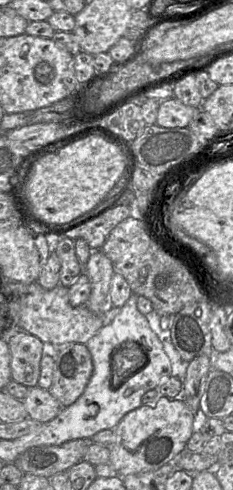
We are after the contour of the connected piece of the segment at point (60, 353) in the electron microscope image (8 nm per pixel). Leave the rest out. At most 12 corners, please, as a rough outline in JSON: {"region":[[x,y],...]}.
{"region":[[46,344],[50,393],[72,405],[93,374],[86,344]]}

